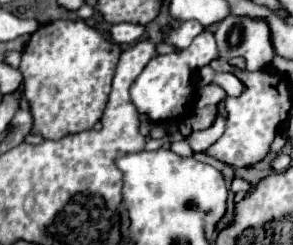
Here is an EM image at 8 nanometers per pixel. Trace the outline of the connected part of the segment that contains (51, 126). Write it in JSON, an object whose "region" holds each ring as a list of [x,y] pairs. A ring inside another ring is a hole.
{"region":[[[82,19],[50,21],[40,25],[38,31],[32,33],[20,63],[26,99],[30,101],[30,111],[34,117],[32,133],[58,141],[62,137],[92,129],[104,113],[120,53],[122,51],[116,43],[86,25]]]}

